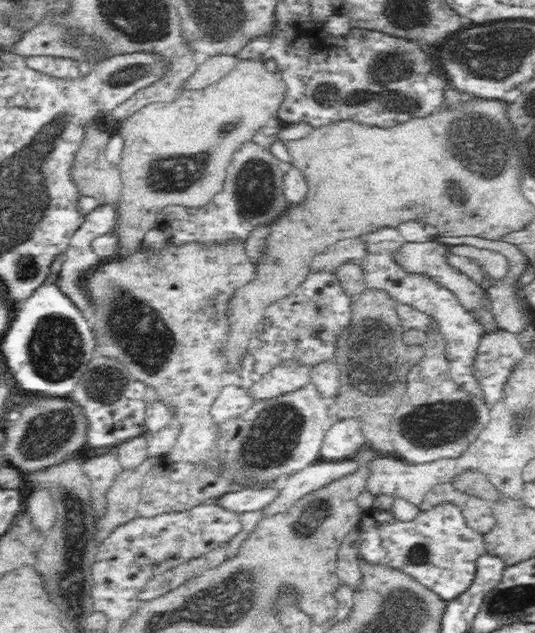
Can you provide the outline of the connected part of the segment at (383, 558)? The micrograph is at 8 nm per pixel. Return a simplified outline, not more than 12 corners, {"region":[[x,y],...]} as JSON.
{"region":[[454,504],[364,516],[359,562],[443,601],[473,584],[483,534]]}

